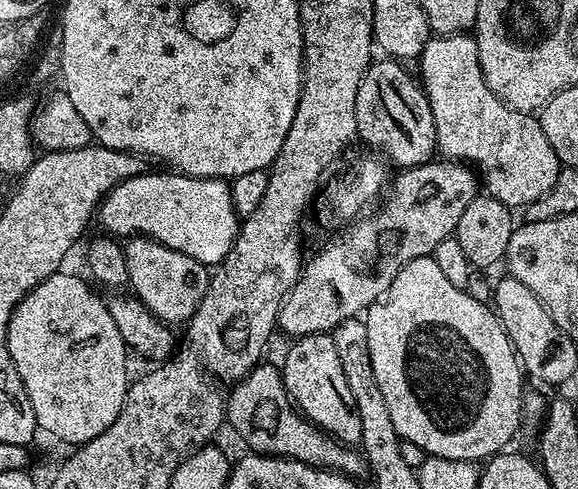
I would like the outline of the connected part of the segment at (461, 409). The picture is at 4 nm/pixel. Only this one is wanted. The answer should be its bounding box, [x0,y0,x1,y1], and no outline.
[365,255,525,462]

